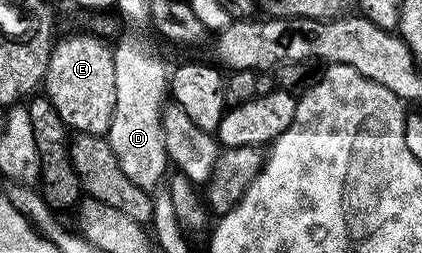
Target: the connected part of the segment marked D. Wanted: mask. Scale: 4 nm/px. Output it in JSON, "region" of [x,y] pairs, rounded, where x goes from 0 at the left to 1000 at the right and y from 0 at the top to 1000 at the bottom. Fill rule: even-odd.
{"region":[[[291,158],[270,186],[273,253],[273,427],[249,534],[291,688],[329,735],[358,759],[389,708],[400,664],[393,569],[384,530],[384,435],[398,368],[400,285],[389,253],[339,170]],[[372,731],[372,735],[370,735]]]}

